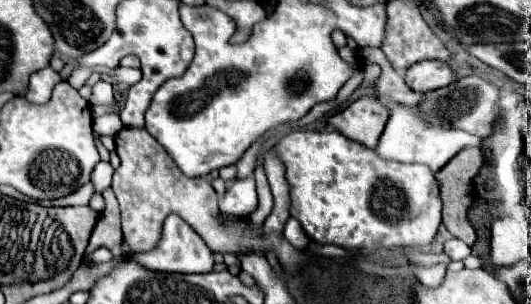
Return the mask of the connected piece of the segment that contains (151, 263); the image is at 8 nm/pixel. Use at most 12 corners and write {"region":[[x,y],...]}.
{"region":[[179,215],[155,249],[133,255],[153,271],[207,273],[213,251]]}

